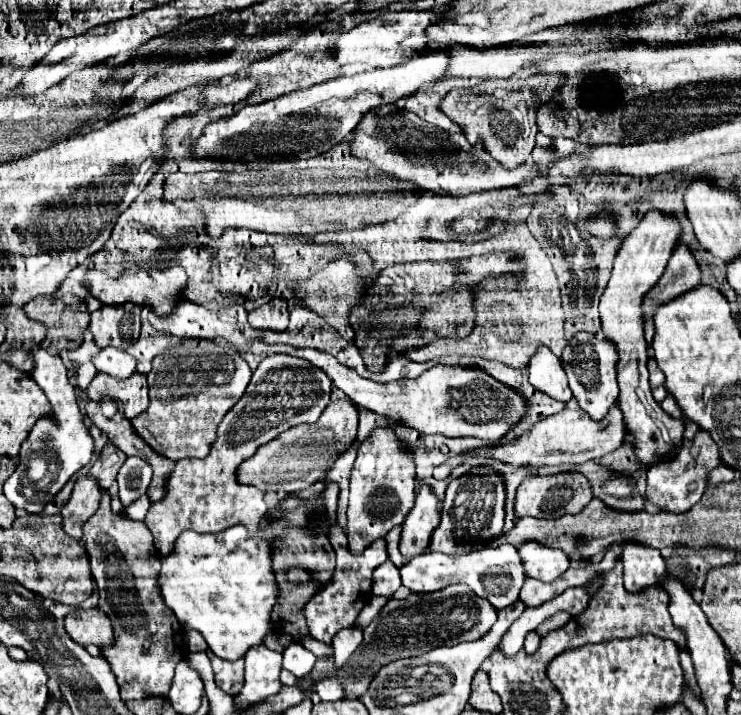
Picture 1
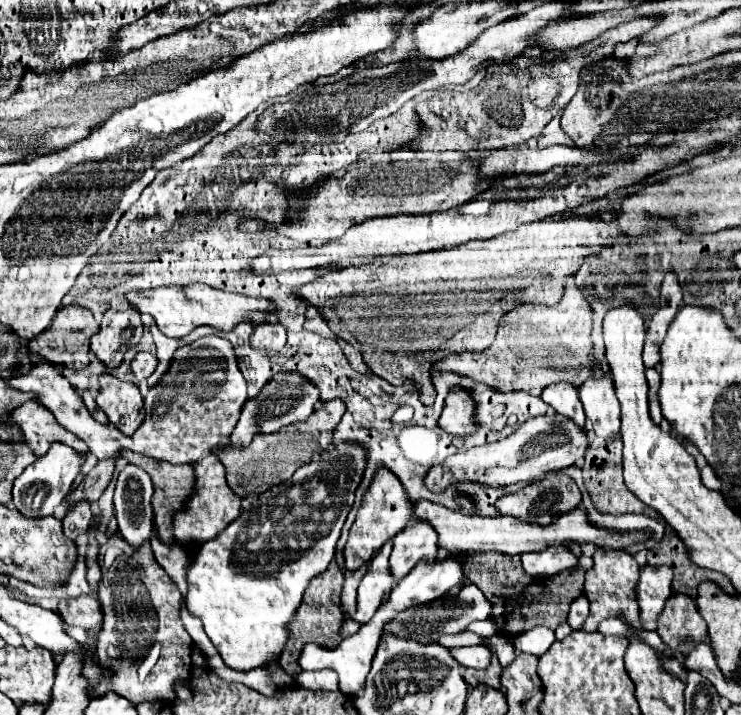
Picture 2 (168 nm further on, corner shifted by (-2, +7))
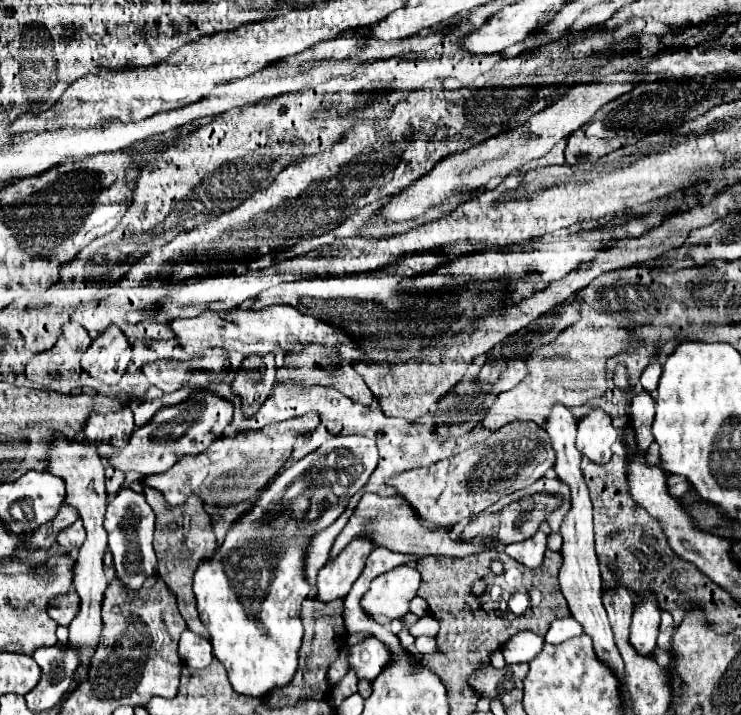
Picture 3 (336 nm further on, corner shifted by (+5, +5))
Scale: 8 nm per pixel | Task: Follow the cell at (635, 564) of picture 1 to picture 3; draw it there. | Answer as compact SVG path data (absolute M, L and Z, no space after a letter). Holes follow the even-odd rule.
M638 597L638 605L634 609L632 627L630 627L630 645L636 649L636 653L644 657L654 653L658 623L660 623L660 607L656 607L656 599Z

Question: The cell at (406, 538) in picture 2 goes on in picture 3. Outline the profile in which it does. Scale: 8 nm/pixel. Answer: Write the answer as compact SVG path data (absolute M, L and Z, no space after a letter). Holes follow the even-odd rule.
M414 565L396 567L396 571L388 571L372 581L360 607L380 625L402 619L410 611L410 599L416 597L418 583L420 573Z

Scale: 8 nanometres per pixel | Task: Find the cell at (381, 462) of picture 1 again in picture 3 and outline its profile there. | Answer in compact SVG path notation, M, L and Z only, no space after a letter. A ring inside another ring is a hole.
M356 539L356 543L352 543L352 547L346 547L342 555L326 563L318 573L316 599L322 603L344 599L350 587L354 585L354 581L360 577L366 557L370 555L372 549L374 549L372 543L364 543L364 539Z

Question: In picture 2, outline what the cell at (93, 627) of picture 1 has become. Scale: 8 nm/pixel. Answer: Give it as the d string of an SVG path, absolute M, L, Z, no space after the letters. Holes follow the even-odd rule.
M91 595L59 601L59 615L67 625L77 625L83 629L101 629L103 625L101 605Z

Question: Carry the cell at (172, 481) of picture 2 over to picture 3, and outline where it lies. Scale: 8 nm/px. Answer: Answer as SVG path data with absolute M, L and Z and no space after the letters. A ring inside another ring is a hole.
M144 491L146 503L152 507L156 515L156 533L154 533L154 551L158 557L158 575L164 579L164 583L170 587L170 591L178 597L178 607L182 617L188 623L188 629L208 635L206 627L198 619L196 599L192 593L192 577L198 569L198 565L204 559L212 559L216 553L216 537L210 525L210 515L204 511L204 505L198 499L188 499L188 503L176 507L170 505L158 491Z

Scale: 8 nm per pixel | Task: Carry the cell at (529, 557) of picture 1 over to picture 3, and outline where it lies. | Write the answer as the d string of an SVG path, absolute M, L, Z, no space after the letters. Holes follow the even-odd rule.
M536 531L536 535L532 535L530 539L512 543L506 547L506 553L510 557L514 557L518 563L526 565L528 569L536 569L542 565L544 551L546 551L546 533L544 531Z

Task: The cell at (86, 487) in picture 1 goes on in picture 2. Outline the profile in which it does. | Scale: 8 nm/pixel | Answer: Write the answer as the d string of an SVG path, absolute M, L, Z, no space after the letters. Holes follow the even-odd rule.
M87 499L77 501L71 505L71 509L67 511L67 515L63 517L63 533L69 539L77 539L77 535L85 533L91 527L93 521L93 511L91 511L91 503Z

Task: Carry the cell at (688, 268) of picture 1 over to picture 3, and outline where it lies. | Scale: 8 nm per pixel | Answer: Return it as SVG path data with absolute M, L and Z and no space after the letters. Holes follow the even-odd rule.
M652 357L650 365L644 369L642 377L640 377L640 385L642 389L646 389L648 393L652 393L658 385L658 379L662 375L662 367L660 367L660 357Z

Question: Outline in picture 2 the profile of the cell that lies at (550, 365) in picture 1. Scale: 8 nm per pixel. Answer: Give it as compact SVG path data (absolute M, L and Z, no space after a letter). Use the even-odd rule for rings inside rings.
M557 381L547 387L543 387L541 399L549 403L559 415L571 417L579 425L585 425L585 411L577 395L577 387L567 383L567 381Z

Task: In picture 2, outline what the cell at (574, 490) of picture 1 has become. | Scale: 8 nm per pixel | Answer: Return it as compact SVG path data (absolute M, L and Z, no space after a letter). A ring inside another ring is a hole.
M553 473L541 481L525 485L523 489L519 489L515 493L503 495L501 499L497 499L495 507L501 515L513 515L513 517L519 517L519 519L529 521L529 523L547 525L553 521L553 517L557 517L559 513L565 513L567 509L575 509L579 503L581 503L581 491L579 491L577 483L567 475Z

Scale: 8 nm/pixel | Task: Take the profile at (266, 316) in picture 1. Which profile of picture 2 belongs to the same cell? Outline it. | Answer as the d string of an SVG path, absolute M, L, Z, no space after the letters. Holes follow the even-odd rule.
M257 325L251 333L251 345L255 349L267 351L281 351L285 347L287 331L283 325Z

